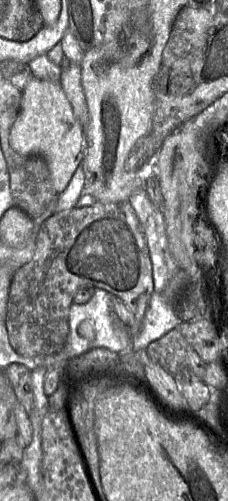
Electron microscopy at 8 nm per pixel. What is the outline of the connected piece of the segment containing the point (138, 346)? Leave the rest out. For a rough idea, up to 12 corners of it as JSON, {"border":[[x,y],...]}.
{"border":[[153,292],[140,330],[132,335],[134,351],[175,329],[173,305]]}

